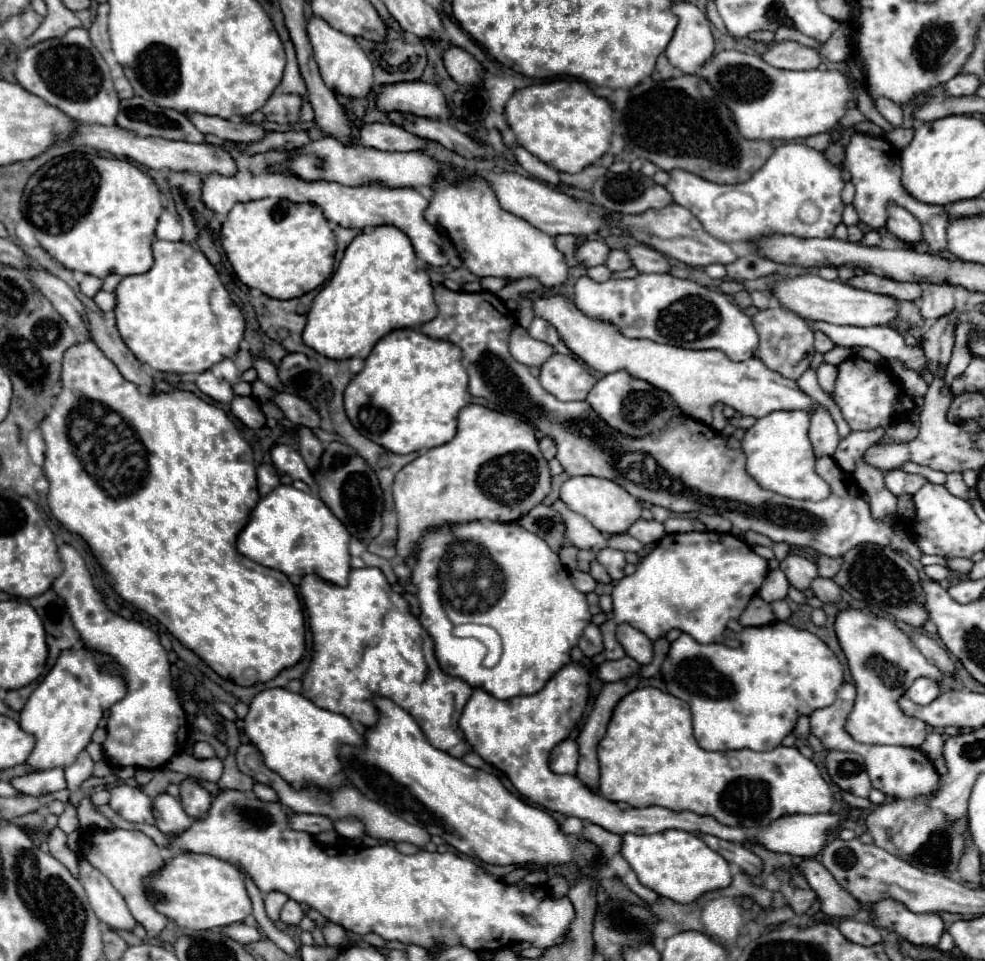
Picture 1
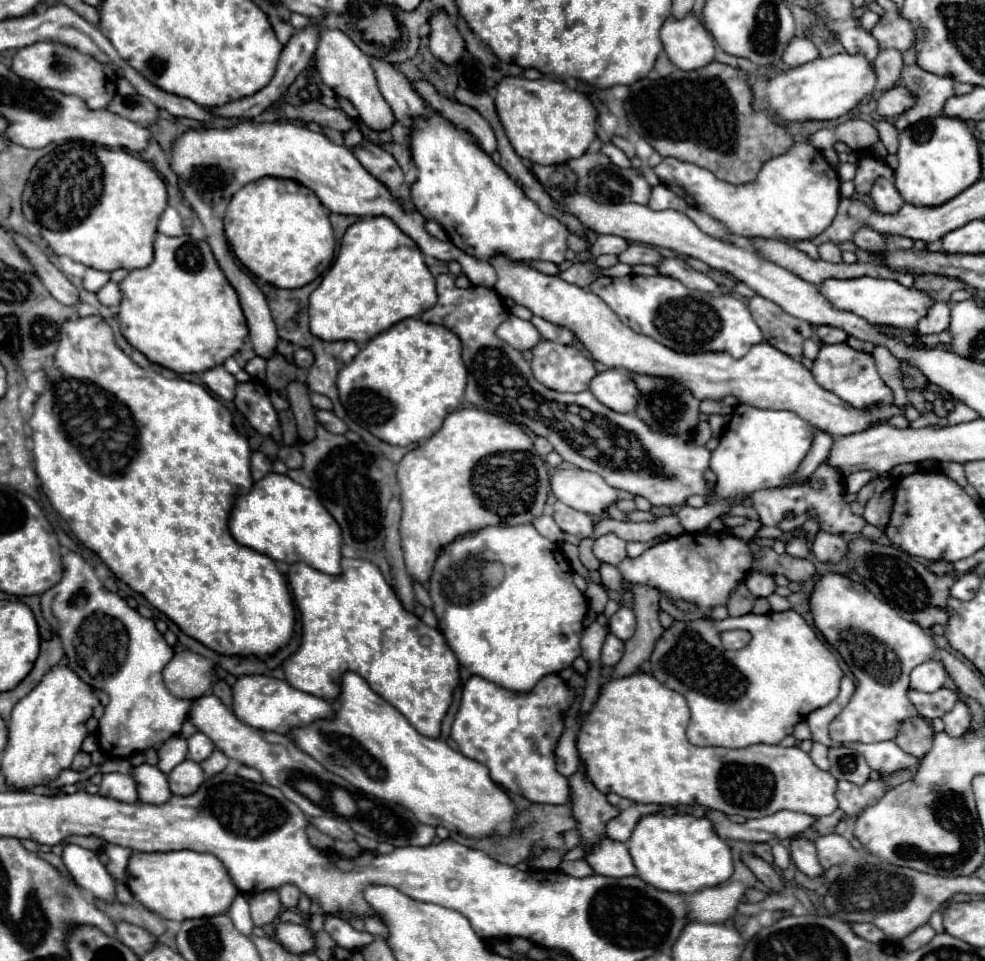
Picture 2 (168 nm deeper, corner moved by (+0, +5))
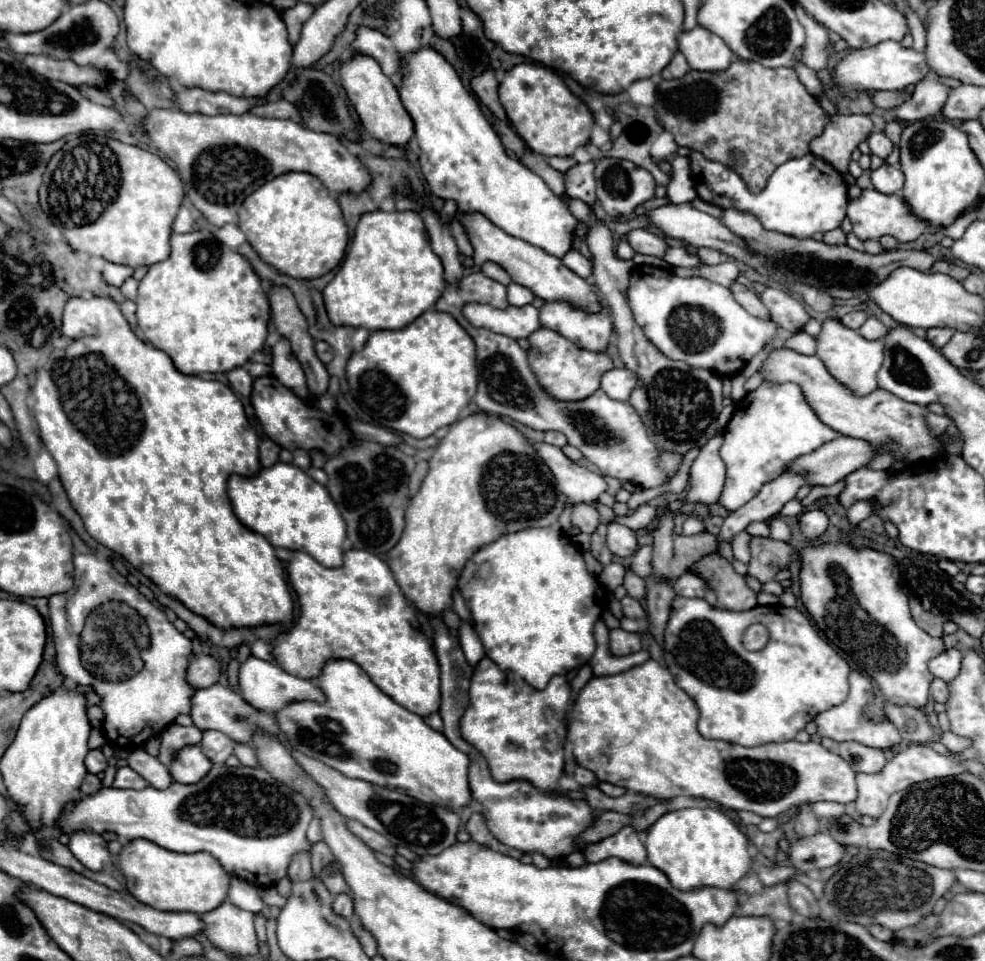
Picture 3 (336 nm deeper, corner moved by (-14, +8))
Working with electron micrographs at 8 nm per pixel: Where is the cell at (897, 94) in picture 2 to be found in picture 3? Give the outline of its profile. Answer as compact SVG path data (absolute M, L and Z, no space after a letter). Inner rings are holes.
M869 91L869 97L881 109L897 107L899 103L905 103L909 99L905 91Z

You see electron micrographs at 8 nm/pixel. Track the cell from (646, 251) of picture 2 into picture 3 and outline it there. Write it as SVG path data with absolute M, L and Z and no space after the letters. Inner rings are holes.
M671 247L663 259L665 259L669 265L673 265L673 267L691 267L691 269L693 269L693 267L703 265L703 261L701 261L697 255L689 253L689 251L683 249L683 247Z

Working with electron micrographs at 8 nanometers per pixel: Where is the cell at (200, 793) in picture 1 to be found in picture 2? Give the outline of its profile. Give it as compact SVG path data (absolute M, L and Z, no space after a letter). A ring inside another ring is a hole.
M183 760L169 774L169 786L175 796L191 796L205 782L205 774L201 766L193 760Z

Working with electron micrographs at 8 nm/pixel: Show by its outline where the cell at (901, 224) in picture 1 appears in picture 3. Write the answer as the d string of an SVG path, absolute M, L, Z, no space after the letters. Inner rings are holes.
M883 163L879 169L871 171L871 183L881 193L899 193L903 187L903 171L897 165Z

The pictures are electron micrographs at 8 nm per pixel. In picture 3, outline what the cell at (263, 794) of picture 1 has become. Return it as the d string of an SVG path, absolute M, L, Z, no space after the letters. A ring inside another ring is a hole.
M237 743L235 745L235 757L243 763L243 765L247 765L247 767L257 767L257 759L255 759L255 751L249 747L249 745L245 745L245 743Z

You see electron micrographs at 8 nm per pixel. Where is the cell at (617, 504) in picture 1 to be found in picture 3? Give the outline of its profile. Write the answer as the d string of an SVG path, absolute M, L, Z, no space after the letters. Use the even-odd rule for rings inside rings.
M531 443L531 447L551 469L559 491L563 491L571 503L593 503L603 491L607 491L607 483L601 475L577 465L565 457L559 447L547 443Z

